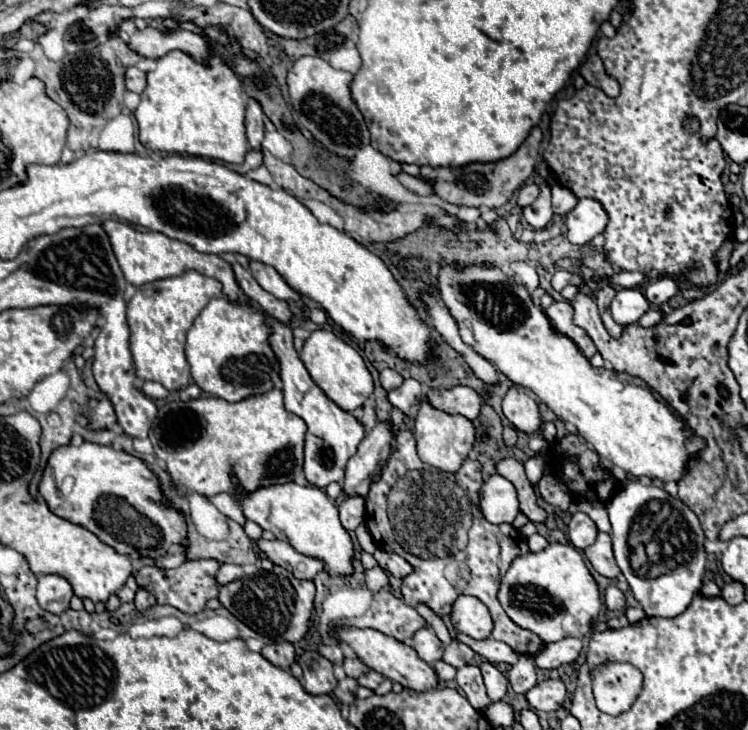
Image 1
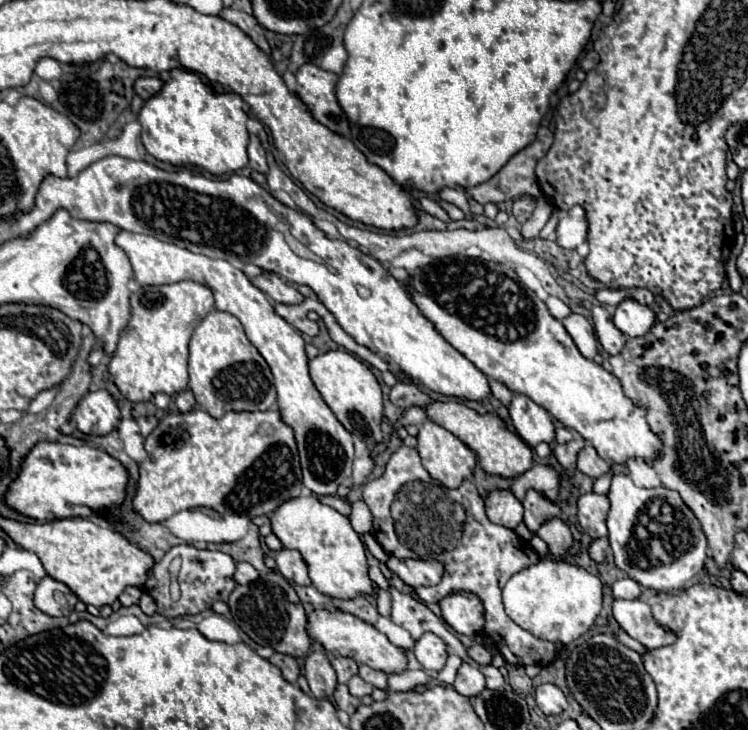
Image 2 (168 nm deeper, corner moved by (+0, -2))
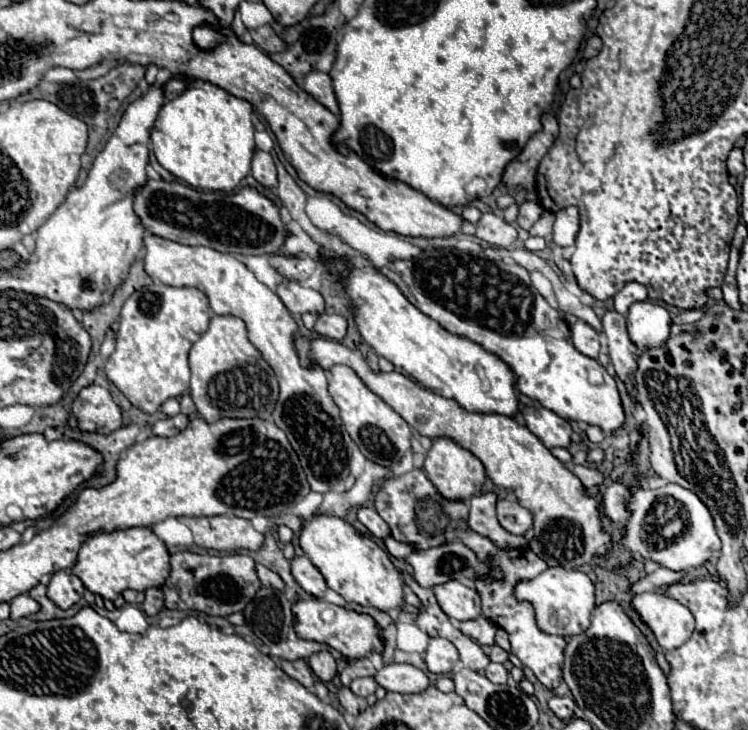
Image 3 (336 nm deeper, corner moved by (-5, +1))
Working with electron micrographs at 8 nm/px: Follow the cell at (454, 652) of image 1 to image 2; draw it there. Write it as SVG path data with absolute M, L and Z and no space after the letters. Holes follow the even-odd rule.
M471 645L471 647L467 647L467 655L469 655L475 663L479 663L479 665L489 665L489 663L491 663L491 653L489 653L487 649L483 649L481 645Z

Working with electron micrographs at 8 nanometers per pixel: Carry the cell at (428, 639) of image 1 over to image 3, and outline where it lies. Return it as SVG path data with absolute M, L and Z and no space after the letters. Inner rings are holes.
M432 638L428 650L422 654L426 666L434 674L450 674L460 666L458 650L446 638Z

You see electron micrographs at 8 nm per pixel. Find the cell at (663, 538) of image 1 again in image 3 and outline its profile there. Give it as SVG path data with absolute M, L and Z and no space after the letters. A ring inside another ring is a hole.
M666 484L658 490L632 488L632 502L628 508L632 510L632 518L626 524L624 546L644 558L656 560L670 570L690 570L720 552L722 544L716 534L714 518L692 490L678 484Z

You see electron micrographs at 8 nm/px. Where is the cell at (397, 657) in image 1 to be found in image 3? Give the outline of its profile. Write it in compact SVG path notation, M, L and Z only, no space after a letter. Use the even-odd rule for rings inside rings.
M316 598L296 602L292 606L292 614L294 614L294 630L300 638L328 644L336 648L340 654L344 654L346 658L364 658L370 652L382 650L382 640L378 638L380 630L376 622L366 614L358 614L354 610L346 610L346 608L328 604L324 600L316 600Z

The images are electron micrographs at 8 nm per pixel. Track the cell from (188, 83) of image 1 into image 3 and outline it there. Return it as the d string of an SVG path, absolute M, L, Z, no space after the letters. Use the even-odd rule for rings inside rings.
M204 82L202 86L190 86L172 102L166 102L152 128L152 152L156 160L178 180L190 184L192 188L204 188L214 192L232 192L242 178L250 174L250 162L256 152L254 144L254 124L252 124L252 104L232 96L230 92Z

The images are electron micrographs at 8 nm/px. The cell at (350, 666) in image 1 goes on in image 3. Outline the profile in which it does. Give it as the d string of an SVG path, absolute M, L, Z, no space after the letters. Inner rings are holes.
M388 664L376 672L374 680L388 692L402 694L420 694L430 686L428 676L412 664Z

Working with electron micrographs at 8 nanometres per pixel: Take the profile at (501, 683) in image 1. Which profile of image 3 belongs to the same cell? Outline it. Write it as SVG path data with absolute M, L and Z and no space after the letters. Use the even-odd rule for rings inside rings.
M490 662L490 664L486 666L486 678L488 678L490 682L494 682L494 684L506 684L508 672L506 672L506 668L504 668L502 664Z

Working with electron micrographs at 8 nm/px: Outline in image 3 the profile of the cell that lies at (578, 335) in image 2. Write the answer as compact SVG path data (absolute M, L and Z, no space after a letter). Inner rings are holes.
M576 322L574 326L570 326L570 334L572 334L572 344L576 346L576 350L580 350L584 356L590 358L598 358L600 352L600 334L596 330L592 330L586 322Z

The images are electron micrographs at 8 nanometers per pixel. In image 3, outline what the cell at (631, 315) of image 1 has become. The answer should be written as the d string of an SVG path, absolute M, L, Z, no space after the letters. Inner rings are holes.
M644 300L634 302L626 316L628 334L640 348L660 348L668 340L672 316L666 308Z

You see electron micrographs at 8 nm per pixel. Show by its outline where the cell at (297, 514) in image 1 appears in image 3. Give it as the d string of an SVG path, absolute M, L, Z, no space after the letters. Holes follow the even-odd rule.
M318 514L302 528L300 546L322 572L326 584L344 600L360 606L374 606L382 612L404 606L404 578L400 570L390 562L386 550L382 550L374 540L364 538L364 534L360 534L350 522Z

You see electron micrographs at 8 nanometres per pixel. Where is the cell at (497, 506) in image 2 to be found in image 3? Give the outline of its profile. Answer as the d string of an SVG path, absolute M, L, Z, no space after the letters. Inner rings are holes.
M514 498L500 500L496 504L498 512L498 522L510 532L510 534L524 534L526 530L532 528L532 514L522 508Z

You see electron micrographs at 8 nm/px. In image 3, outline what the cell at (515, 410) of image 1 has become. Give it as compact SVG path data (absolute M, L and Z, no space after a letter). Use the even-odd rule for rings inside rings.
M542 406L534 408L522 408L524 424L532 434L536 434L544 446L548 448L568 448L570 446L570 434L572 426L568 420L560 418L552 410L546 410Z

